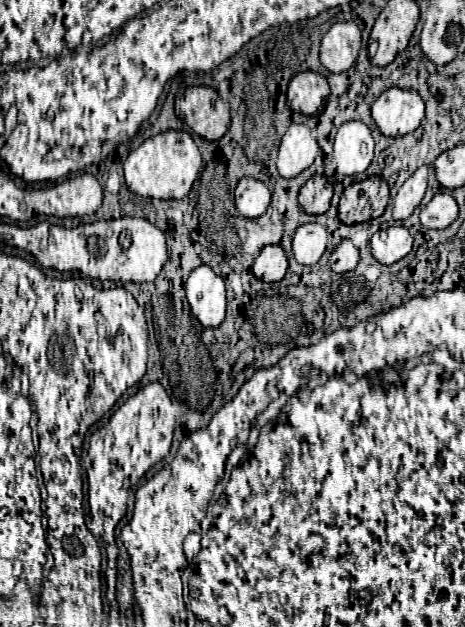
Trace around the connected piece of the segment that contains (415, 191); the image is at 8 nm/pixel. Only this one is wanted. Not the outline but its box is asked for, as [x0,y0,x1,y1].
[393,166,427,220]

